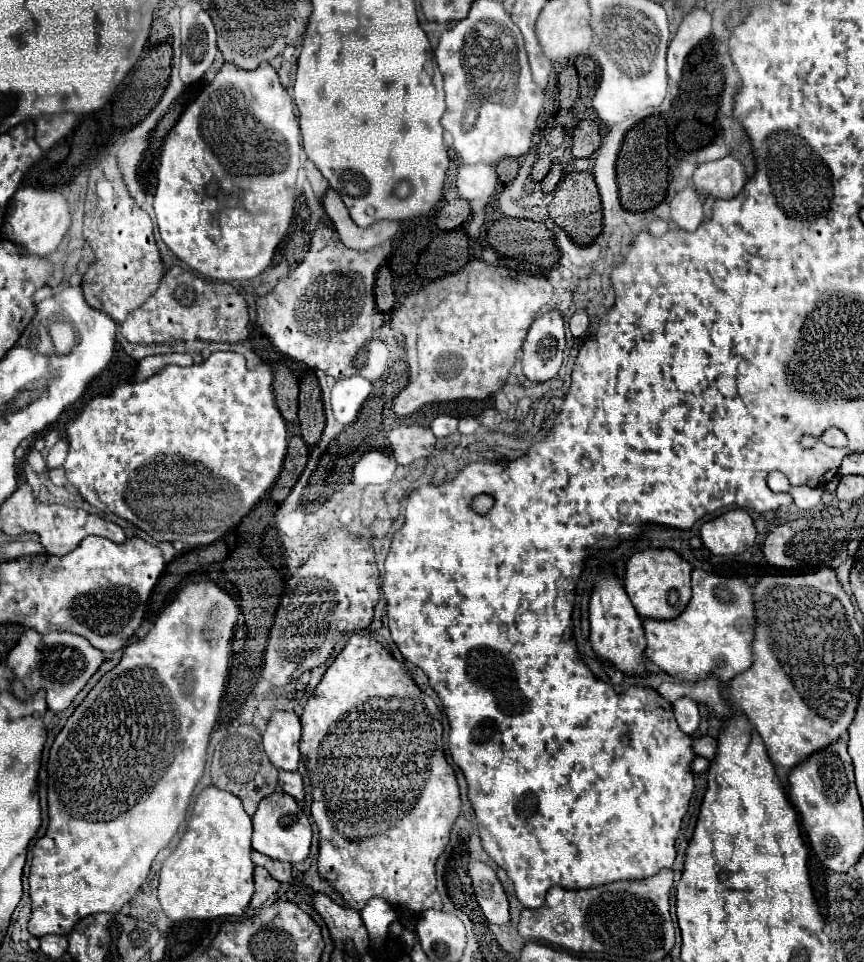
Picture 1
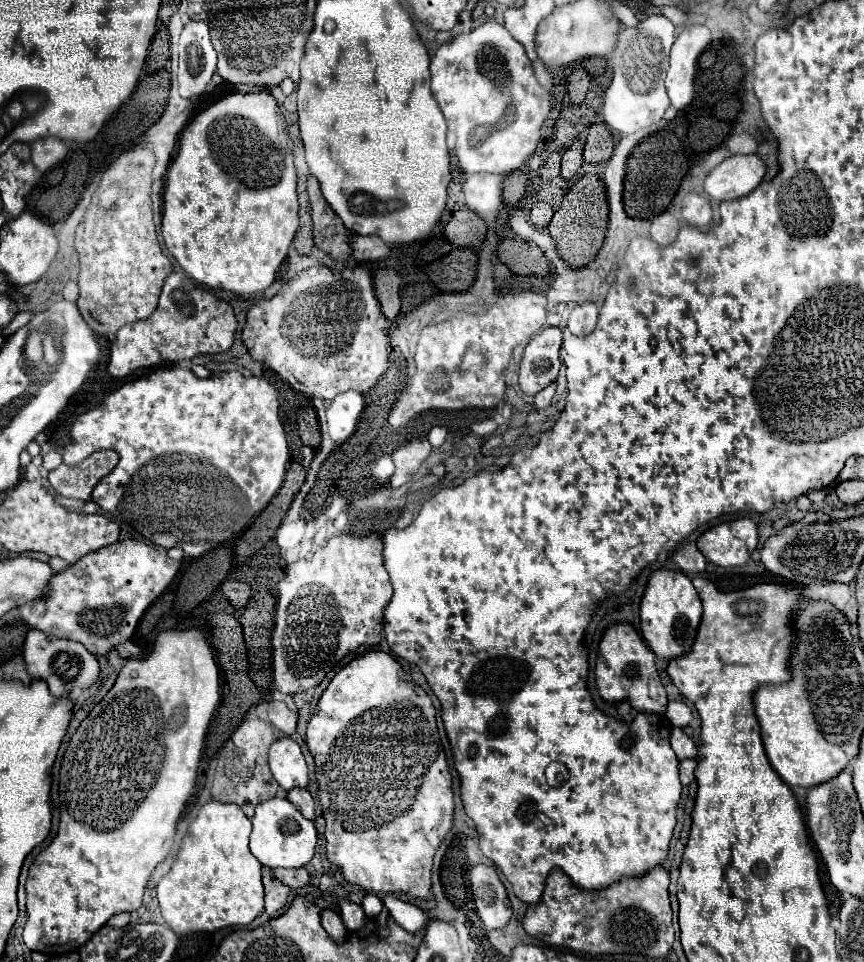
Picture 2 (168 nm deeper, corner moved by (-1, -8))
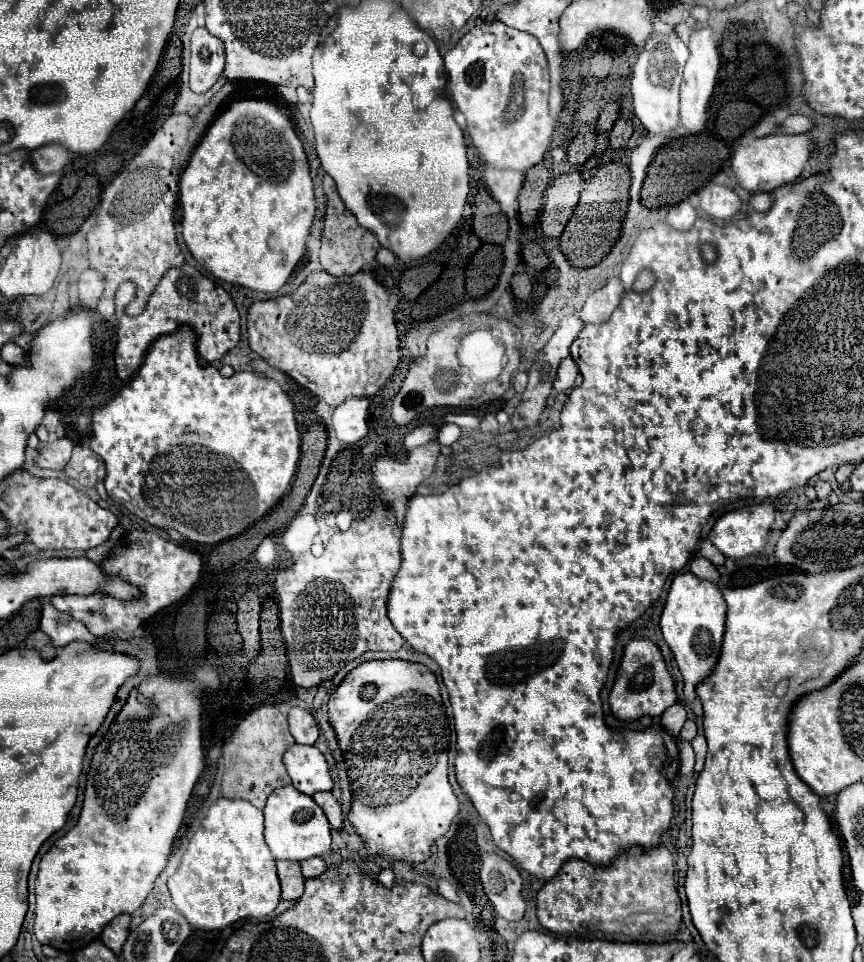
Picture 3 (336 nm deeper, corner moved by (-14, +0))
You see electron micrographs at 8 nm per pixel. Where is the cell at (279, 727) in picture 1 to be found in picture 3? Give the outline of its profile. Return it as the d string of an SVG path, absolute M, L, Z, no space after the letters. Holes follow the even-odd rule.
M294 743L284 753L284 765L292 779L292 785L298 791L312 795L316 791L332 789L332 777L328 773L328 763L316 747Z

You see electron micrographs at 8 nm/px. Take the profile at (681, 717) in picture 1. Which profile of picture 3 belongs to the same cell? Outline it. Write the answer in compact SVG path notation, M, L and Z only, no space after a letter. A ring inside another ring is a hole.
M690 571L678 573L674 577L660 617L660 629L684 677L686 705L692 703L696 697L696 689L694 689L696 683L708 677L708 673L712 673L712 665L716 663L722 645L724 621L726 621L726 601L714 583L700 579Z

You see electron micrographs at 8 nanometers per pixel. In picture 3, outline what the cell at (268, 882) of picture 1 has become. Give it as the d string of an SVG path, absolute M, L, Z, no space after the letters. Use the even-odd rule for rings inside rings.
M278 861L278 877L282 885L282 899L296 901L304 893L304 877L300 873L300 865L294 861Z

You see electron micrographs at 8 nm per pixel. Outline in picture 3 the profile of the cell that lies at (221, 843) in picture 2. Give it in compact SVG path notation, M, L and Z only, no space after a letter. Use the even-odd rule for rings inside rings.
M220 797L210 807L208 815L202 821L202 827L190 839L178 871L168 879L172 901L192 927L206 931L224 929L234 921L243 919L261 921L276 909L280 901L280 881L276 875L276 859L272 857L272 853L268 853L268 845L264 845L263 831L263 809L256 809L250 801Z

